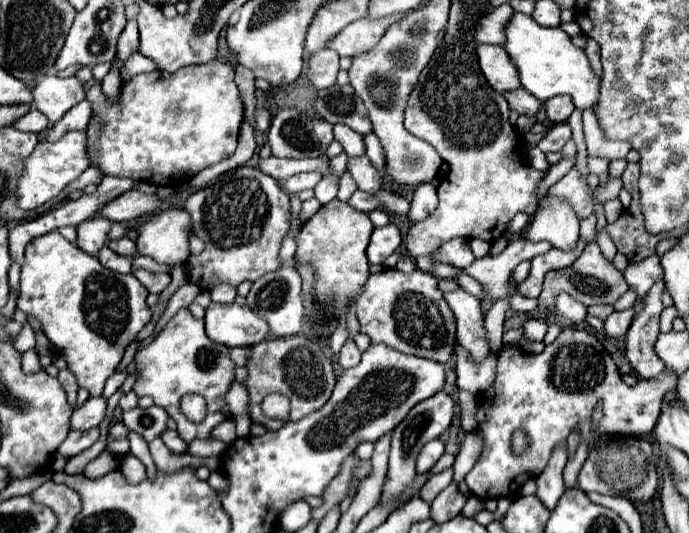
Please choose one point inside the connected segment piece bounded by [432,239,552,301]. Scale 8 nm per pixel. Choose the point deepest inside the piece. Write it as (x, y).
(493, 272)

